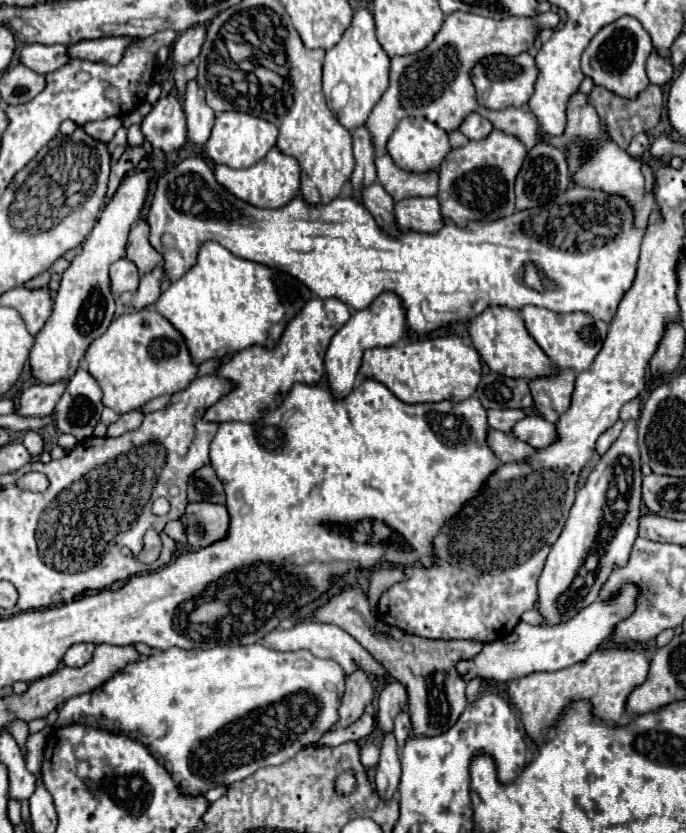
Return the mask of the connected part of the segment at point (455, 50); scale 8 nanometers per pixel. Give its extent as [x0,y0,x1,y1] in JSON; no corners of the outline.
[366,12,556,150]

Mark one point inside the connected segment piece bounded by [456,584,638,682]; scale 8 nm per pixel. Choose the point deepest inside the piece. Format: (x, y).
(539, 648)

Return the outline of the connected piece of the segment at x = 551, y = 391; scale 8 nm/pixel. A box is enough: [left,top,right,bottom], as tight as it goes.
[530,370,576,422]

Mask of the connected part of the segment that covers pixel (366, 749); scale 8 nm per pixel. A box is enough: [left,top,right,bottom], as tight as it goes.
[360,744,380,770]

